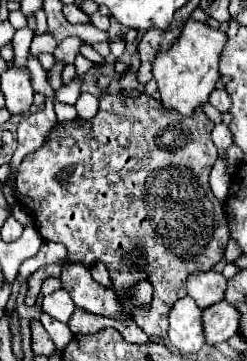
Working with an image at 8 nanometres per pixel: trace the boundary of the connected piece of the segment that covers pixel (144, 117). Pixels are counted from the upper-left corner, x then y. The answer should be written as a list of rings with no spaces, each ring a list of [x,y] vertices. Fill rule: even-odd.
[[[104,91],[100,95],[100,109],[98,113],[84,121],[84,119],[74,119],[74,121],[68,121],[68,123],[56,123],[50,137],[46,139],[46,143],[28,153],[22,163],[20,163],[20,169],[18,169],[18,177],[16,177],[16,195],[18,195],[18,203],[28,209],[32,215],[34,215],[34,227],[36,231],[40,233],[42,239],[46,241],[56,241],[56,243],[62,243],[66,245],[68,249],[68,261],[70,263],[82,263],[86,267],[90,267],[92,263],[98,263],[102,261],[108,271],[110,271],[110,279],[114,281],[114,287],[118,289],[118,293],[122,293],[124,297],[124,291],[132,285],[136,285],[138,281],[142,279],[148,279],[154,287],[154,299],[152,299],[152,305],[148,307],[138,307],[134,311],[134,321],[144,329],[146,335],[158,335],[158,337],[166,337],[166,329],[168,329],[168,313],[172,309],[172,305],[186,297],[186,277],[190,273],[196,273],[196,271],[210,271],[220,259],[222,259],[222,251],[224,251],[224,245],[230,237],[230,231],[228,231],[228,225],[226,225],[226,219],[224,219],[224,207],[222,203],[214,197],[210,185],[208,185],[208,175],[210,175],[210,169],[212,165],[216,163],[218,159],[218,149],[216,145],[212,143],[212,129],[214,129],[214,123],[206,117],[206,113],[202,109],[194,109],[194,113],[190,117],[182,117],[182,113],[166,113],[160,105],[160,101],[152,99],[150,95],[146,93],[140,93],[138,97],[126,97],[124,93],[108,93]],[[66,165],[74,165],[74,173],[70,175],[70,179],[60,185],[54,177],[58,171],[62,171]]]

